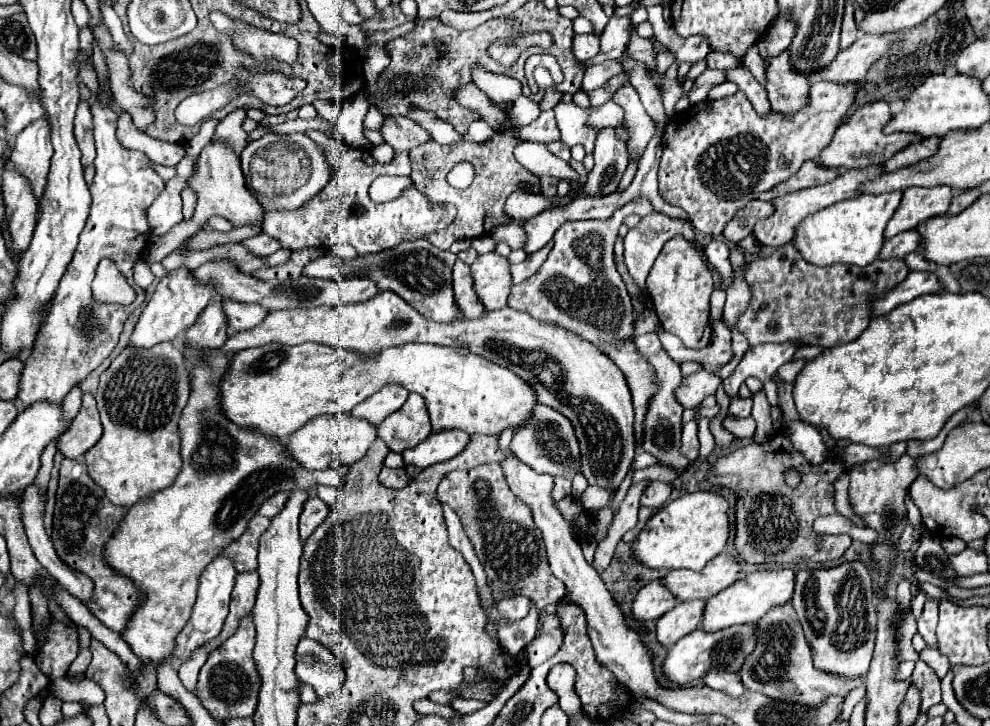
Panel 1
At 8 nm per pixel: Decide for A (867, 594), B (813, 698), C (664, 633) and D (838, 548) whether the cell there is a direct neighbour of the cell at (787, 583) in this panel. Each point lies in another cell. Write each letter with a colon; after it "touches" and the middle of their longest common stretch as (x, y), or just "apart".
A: touches (794, 588)
B: touches (771, 609)
C: touches (702, 614)
D: touches (776, 567)

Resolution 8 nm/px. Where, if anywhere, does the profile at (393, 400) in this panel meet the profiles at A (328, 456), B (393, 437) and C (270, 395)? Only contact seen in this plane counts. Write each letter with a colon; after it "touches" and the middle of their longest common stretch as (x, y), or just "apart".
A: touches (363, 418)
B: touches (395, 411)
C: touches (379, 390)

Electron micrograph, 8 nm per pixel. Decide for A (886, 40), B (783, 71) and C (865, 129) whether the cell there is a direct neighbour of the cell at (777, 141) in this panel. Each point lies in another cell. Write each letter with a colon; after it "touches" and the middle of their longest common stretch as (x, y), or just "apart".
A: touches (834, 81)
B: touches (800, 110)
C: touches (834, 132)

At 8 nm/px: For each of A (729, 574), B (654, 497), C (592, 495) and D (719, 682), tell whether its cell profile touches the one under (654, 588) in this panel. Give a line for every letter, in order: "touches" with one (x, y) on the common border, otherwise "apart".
A: touches (669, 591)
B: apart
C: apart
D: apart

